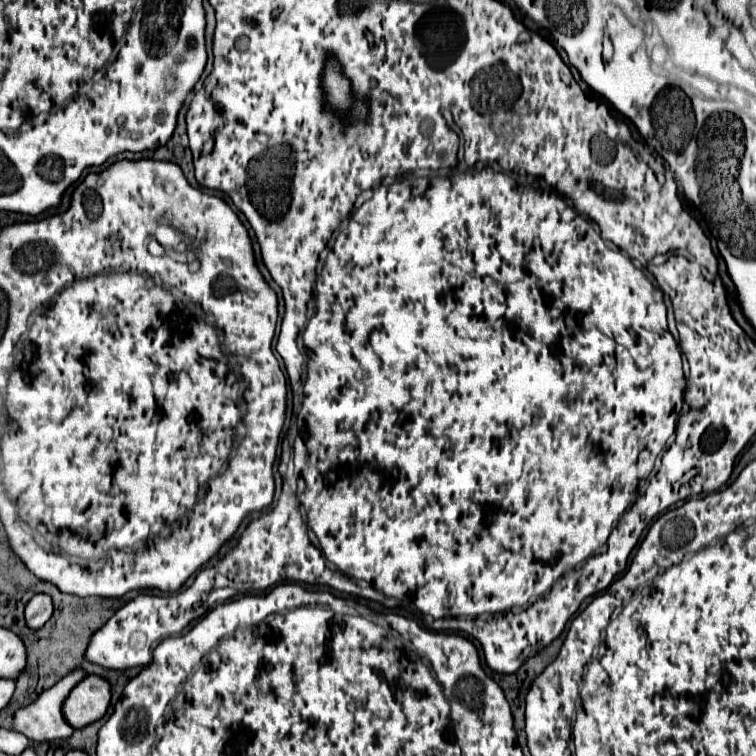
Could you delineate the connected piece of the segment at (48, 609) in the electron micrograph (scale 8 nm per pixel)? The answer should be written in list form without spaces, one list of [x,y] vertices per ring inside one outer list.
[[[34,595],[24,611],[26,625],[32,631],[38,631],[44,627],[44,623],[52,617],[52,599],[48,595]]]

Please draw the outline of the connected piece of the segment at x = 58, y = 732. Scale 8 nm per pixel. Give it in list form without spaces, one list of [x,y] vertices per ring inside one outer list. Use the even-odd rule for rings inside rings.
[[[80,669],[60,679],[54,687],[42,691],[38,699],[28,707],[14,711],[12,729],[26,735],[32,743],[68,739],[74,729],[66,723],[62,715],[62,703],[70,689],[78,683],[78,679],[84,679],[84,673]]]

